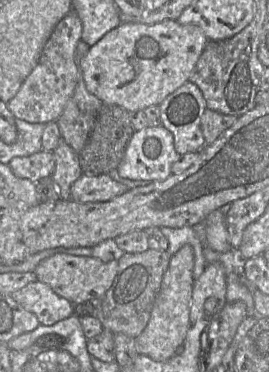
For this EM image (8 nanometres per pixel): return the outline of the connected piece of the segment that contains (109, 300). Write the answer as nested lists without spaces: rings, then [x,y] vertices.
[[[148,249],[142,253],[124,253],[118,259],[118,270],[110,288],[96,300],[90,301],[92,316],[111,333],[123,333],[136,339],[145,329],[166,272],[170,256],[167,251]]]

